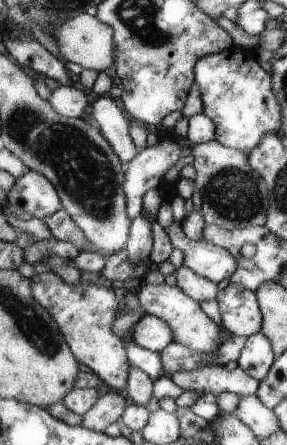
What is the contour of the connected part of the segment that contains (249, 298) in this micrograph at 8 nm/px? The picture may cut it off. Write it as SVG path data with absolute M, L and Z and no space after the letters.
M225 283L215 297L221 311L221 326L230 335L254 336L261 331L262 314L253 290Z

